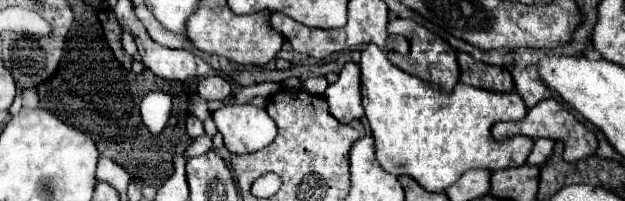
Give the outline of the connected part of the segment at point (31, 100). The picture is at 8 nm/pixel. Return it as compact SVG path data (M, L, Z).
M33 88L19 90L19 96L23 100L23 106L27 106L27 108L37 108L39 106L39 98L37 98L37 92Z

